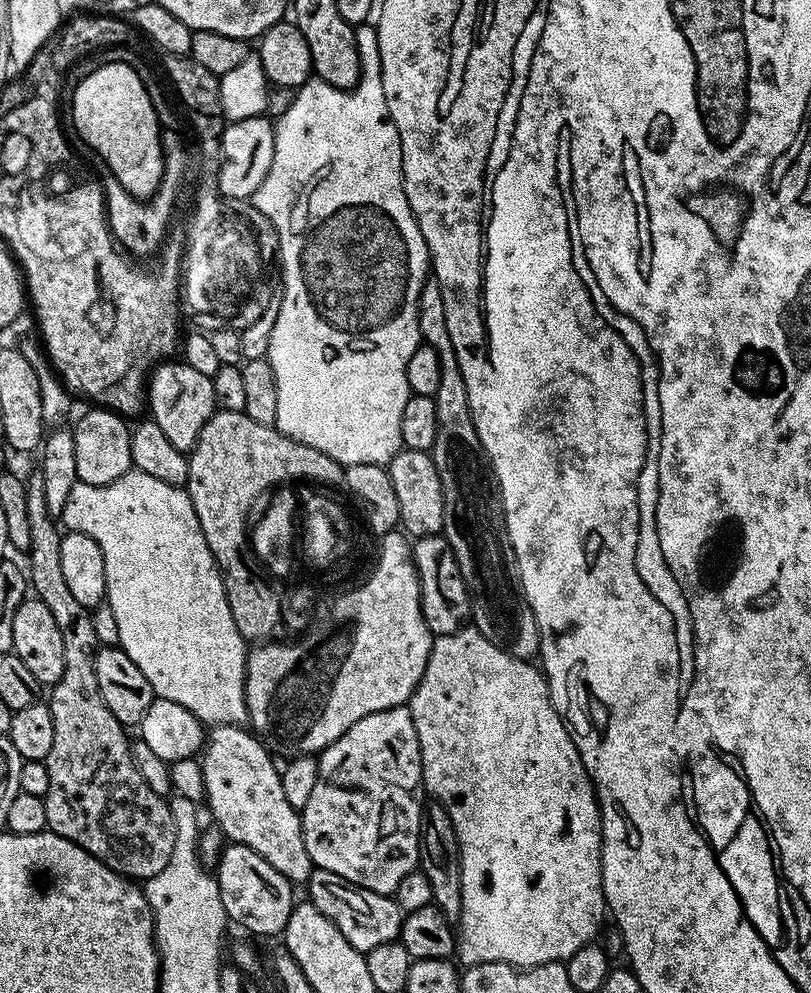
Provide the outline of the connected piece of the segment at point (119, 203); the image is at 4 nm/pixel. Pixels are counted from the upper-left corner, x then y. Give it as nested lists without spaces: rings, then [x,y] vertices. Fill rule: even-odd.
[[[165,128],[161,131],[160,145],[164,151],[164,176],[156,193],[145,200],[131,196],[122,186],[122,182],[114,178],[110,166],[97,152],[87,153],[86,163],[96,179],[100,181],[100,189],[104,192],[104,214],[108,218],[108,230],[112,234],[113,241],[129,257],[155,257],[165,243],[164,235],[167,234],[168,223],[172,220],[172,207],[175,206],[176,195],[180,192],[180,179],[184,176],[184,140],[180,136],[181,133],[174,129]]]

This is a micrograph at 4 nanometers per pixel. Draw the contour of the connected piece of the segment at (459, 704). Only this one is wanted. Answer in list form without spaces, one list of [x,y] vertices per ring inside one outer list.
[[[465,626],[459,632],[454,634],[446,634],[445,636],[435,637],[432,641],[432,649],[430,650],[430,658],[426,662],[426,670],[422,674],[422,678],[418,682],[418,686],[412,691],[412,699],[410,707],[412,717],[414,718],[414,730],[418,734],[418,742],[420,743],[420,761],[424,767],[424,779],[422,788],[425,793],[432,795],[433,801],[439,802],[446,810],[446,814],[450,814],[450,822],[454,822],[454,830],[458,834],[458,846],[460,847],[460,865],[462,866],[462,910],[458,921],[458,956],[465,961],[465,965],[485,964],[486,962],[498,962],[499,964],[511,964],[513,968],[526,969],[537,968],[544,963],[566,962],[574,954],[574,950],[578,950],[584,944],[593,943],[597,939],[596,931],[600,928],[604,916],[606,920],[606,905],[604,902],[604,879],[602,878],[602,862],[600,861],[600,846],[602,837],[600,834],[600,806],[596,803],[596,792],[592,789],[592,779],[586,774],[586,766],[582,766],[582,758],[578,754],[578,750],[572,741],[572,733],[569,725],[566,723],[565,717],[556,713],[556,708],[552,705],[552,700],[548,697],[550,685],[541,669],[535,663],[527,660],[519,660],[510,654],[506,654],[506,650],[498,650],[498,646],[494,646],[494,642],[490,642],[481,632],[476,631],[475,627]]]

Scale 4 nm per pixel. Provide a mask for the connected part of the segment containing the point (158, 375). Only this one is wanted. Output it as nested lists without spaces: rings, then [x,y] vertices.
[[[161,362],[151,369],[146,385],[148,404],[152,407],[150,419],[166,434],[166,439],[185,454],[191,453],[202,434],[202,426],[218,410],[212,378],[194,370],[194,366],[183,362]]]

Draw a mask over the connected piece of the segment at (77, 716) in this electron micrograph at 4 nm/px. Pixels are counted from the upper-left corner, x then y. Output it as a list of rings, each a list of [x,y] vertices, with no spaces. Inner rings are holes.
[[[39,470],[34,471],[26,483],[26,516],[30,518],[26,575],[35,599],[46,602],[46,607],[58,625],[62,633],[62,654],[66,654],[62,678],[57,684],[51,685],[52,697],[46,700],[54,718],[54,743],[50,746],[50,754],[43,761],[50,774],[50,790],[46,790],[44,795],[47,831],[82,846],[82,850],[98,858],[98,862],[110,866],[110,870],[119,876],[127,876],[133,882],[143,882],[162,871],[166,862],[170,862],[170,854],[174,854],[174,814],[170,814],[168,800],[154,794],[154,790],[146,786],[146,778],[142,778],[138,766],[134,766],[130,736],[124,733],[127,732],[125,725],[120,724],[118,718],[110,714],[110,706],[102,702],[102,694],[98,690],[98,674],[94,674],[98,645],[92,613],[82,606],[82,602],[74,599],[74,594],[66,586],[66,578],[62,574],[62,532],[57,517],[52,516],[47,509],[46,490],[42,486]]]

